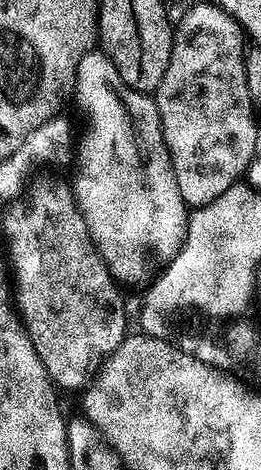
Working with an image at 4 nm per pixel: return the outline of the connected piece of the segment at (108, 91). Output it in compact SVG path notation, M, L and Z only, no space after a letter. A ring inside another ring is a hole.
M92 51L83 56L77 67L73 101L79 104L79 109L83 112L84 119L87 120L87 126L84 127L83 134L80 137L78 134L77 137L79 150L75 153L75 181L73 180L75 202L85 219L85 227L89 231L91 241L95 244L96 251L98 251L105 267L115 276L115 280L119 282L120 286L143 284L143 286L146 286L154 281L160 270L178 255L179 248L183 246L183 241L187 238L187 218L189 216L189 207L181 199L181 191L177 191L177 179L173 175L173 163L169 159L169 151L165 147L163 128L159 122L159 112L155 106L154 96L139 93L133 87L126 85L121 79L117 67L113 67L113 63L109 60L107 54L102 51Z

